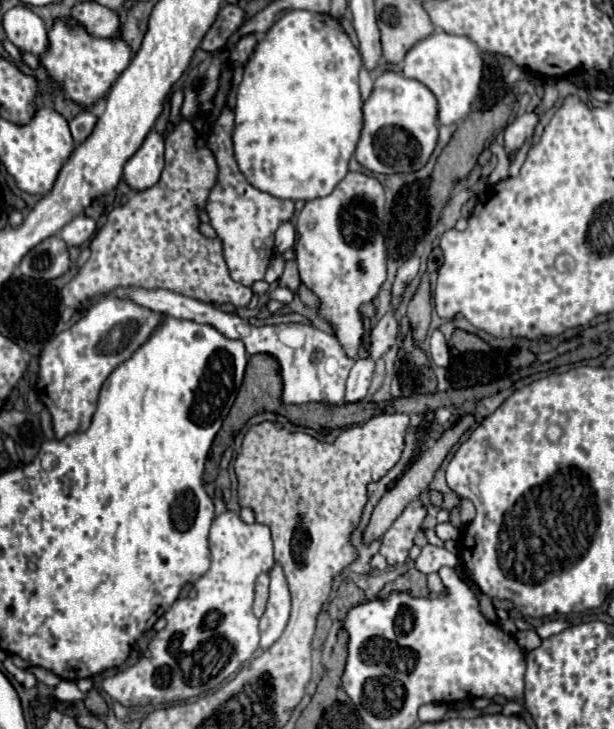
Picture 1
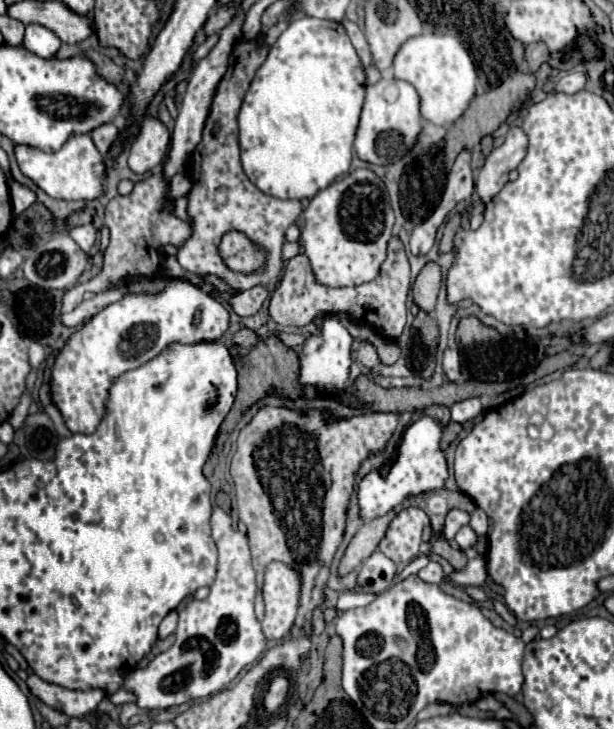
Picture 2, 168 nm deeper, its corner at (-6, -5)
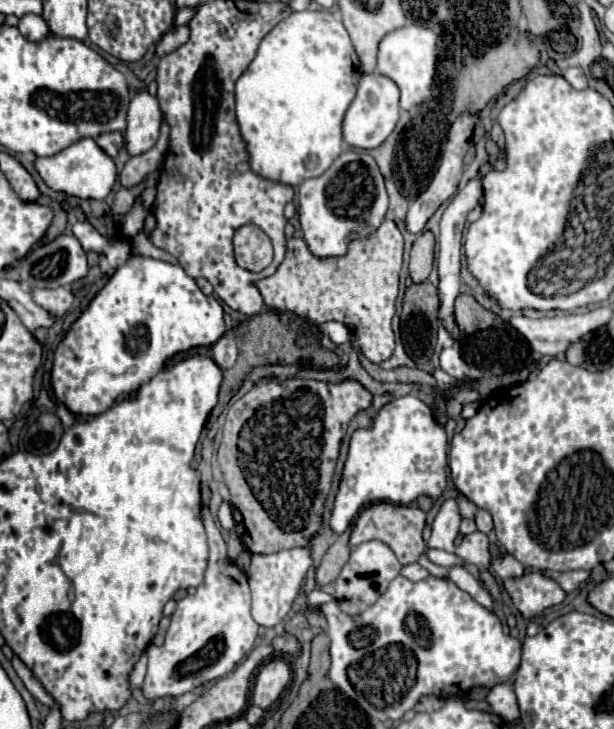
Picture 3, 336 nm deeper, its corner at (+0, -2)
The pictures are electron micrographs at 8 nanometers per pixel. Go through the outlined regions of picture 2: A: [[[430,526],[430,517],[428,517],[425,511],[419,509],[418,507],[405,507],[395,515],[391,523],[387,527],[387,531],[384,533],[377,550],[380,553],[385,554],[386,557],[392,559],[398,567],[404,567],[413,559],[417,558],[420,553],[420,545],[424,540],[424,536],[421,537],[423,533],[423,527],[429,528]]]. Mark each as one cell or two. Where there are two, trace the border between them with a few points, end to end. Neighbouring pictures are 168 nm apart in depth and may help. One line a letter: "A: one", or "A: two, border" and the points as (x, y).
A: one

